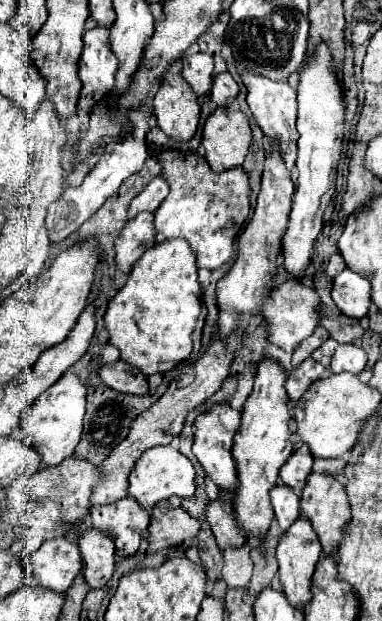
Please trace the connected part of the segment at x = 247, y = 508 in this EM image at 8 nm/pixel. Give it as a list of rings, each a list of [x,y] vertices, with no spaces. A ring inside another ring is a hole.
[[[262,358],[256,366],[254,376],[254,390],[248,396],[244,410],[242,410],[242,426],[238,436],[234,438],[234,458],[238,466],[238,480],[240,488],[234,496],[234,512],[240,528],[246,532],[248,538],[264,538],[274,512],[270,504],[270,490],[278,482],[278,472],[288,460],[294,450],[290,440],[290,420],[292,410],[288,408],[288,392],[284,388],[288,380],[288,372],[272,358]]]

